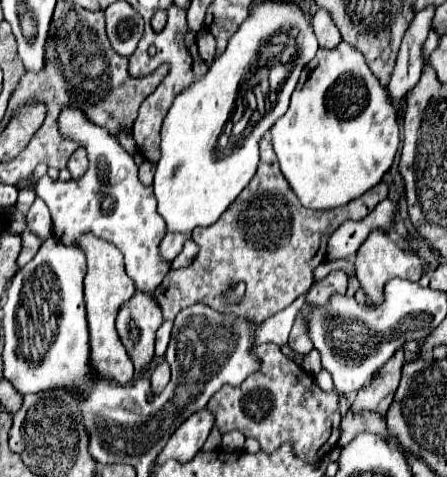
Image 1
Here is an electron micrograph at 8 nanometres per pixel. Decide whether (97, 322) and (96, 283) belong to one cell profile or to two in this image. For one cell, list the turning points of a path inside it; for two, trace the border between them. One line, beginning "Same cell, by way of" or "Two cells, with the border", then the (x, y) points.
Same cell, by way of (98, 303)

